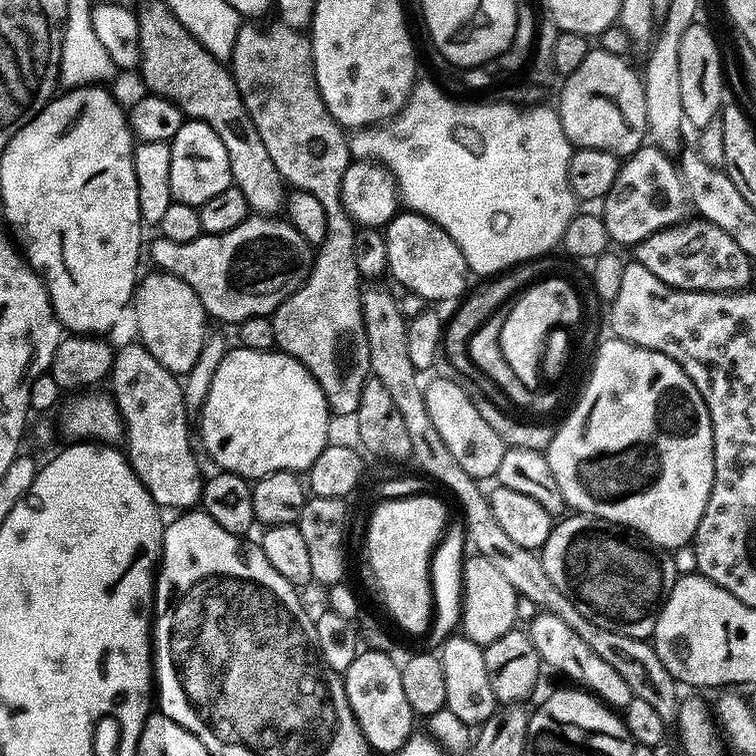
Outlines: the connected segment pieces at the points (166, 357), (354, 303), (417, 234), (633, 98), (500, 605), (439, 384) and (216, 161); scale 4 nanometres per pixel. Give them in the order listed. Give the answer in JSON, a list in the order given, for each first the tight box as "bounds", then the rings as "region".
[{"bounds":[131,270,209,374],"region":[[[152,270],[149,276],[141,275],[136,285],[131,311],[136,311],[136,328],[140,331],[139,343],[143,344],[166,370],[177,374],[187,374],[202,353],[206,337],[209,335],[209,317],[204,311],[198,294],[181,276],[173,272]]]},{"bounds":[230,23,364,417],"region":[[[245,23],[236,35],[230,61],[232,77],[281,177],[290,180],[295,189],[314,194],[328,219],[328,233],[318,245],[320,253],[315,253],[308,281],[291,292],[271,315],[276,348],[293,356],[320,383],[335,415],[351,417],[358,410],[364,380],[351,378],[343,367],[340,369],[336,358],[341,323],[362,314],[362,277],[354,250],[358,228],[340,201],[342,174],[350,163],[350,140],[320,96],[311,39],[294,28],[275,26],[263,32],[252,24]]]},{"bounds":[384,210,470,302],"region":[[[411,210],[401,211],[386,225],[384,241],[388,251],[390,276],[398,283],[405,284],[403,287],[407,291],[416,292],[428,302],[455,301],[465,295],[464,283],[470,279],[468,263],[454,238],[450,238],[450,234],[446,234],[446,230],[439,228],[433,220]]]},{"bounds":[558,50,648,158],"region":[[[590,50],[582,66],[563,81],[558,115],[564,132],[573,145],[606,150],[627,158],[639,150],[648,136],[644,81],[632,73],[629,61],[609,52]]]},{"bounds":[459,554,518,646],"region":[[[479,554],[469,555],[463,562],[463,609],[459,621],[462,635],[470,642],[481,646],[498,642],[502,634],[517,627],[517,610],[518,595],[509,579],[497,571],[486,557]]]},{"bounds":[422,380,506,482],"region":[[[432,380],[428,385],[425,383],[422,388],[425,406],[430,421],[442,442],[449,448],[450,454],[457,460],[458,466],[477,482],[484,482],[487,476],[488,479],[495,477],[506,451],[506,442],[478,414],[469,390],[463,388],[463,383],[460,384],[455,384],[452,380]]]},{"bounds":[170,119,233,206],"region":[[[185,119],[170,143],[170,190],[179,203],[199,206],[233,187],[230,154],[222,146],[222,138],[206,122]]]}]

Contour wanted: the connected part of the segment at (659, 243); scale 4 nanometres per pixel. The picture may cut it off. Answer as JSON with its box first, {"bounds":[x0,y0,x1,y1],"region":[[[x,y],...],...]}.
{"bounds":[634,219,753,294],"region":[[[695,219],[670,224],[647,240],[640,241],[634,248],[635,259],[672,288],[713,294],[737,294],[745,291],[751,285],[748,283],[752,280],[753,261],[744,253],[742,246],[738,246],[738,242],[726,234],[726,230],[709,220]]]}

